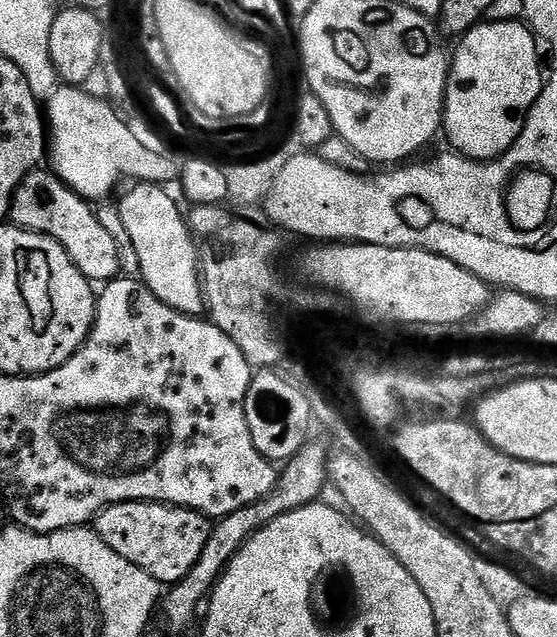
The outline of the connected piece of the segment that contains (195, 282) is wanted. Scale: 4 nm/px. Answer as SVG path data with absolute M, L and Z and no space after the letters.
M133 182L130 190L115 202L119 219L130 236L136 269L140 272L140 281L144 282L153 295L172 310L181 314L201 316L206 313L204 292L202 290L201 267L198 263L198 245L190 231L186 215L177 207L177 202L168 194L164 185L156 182Z

